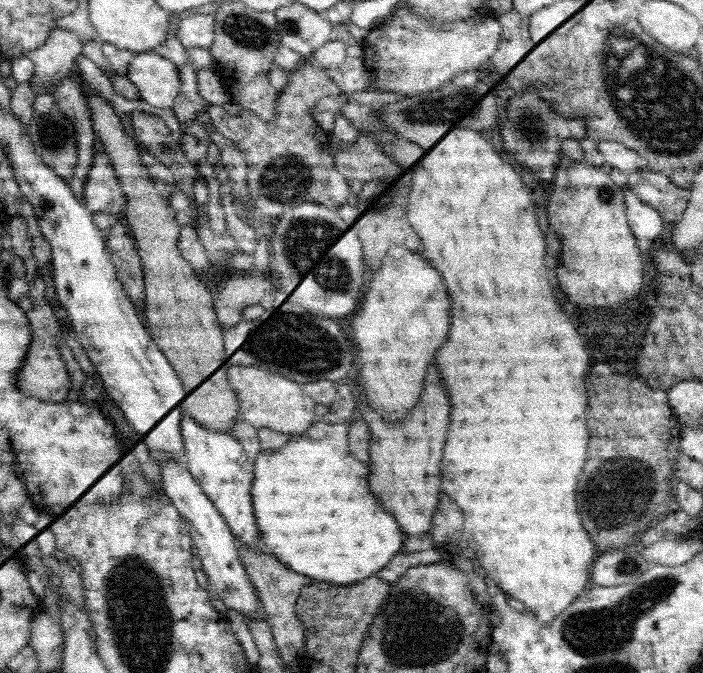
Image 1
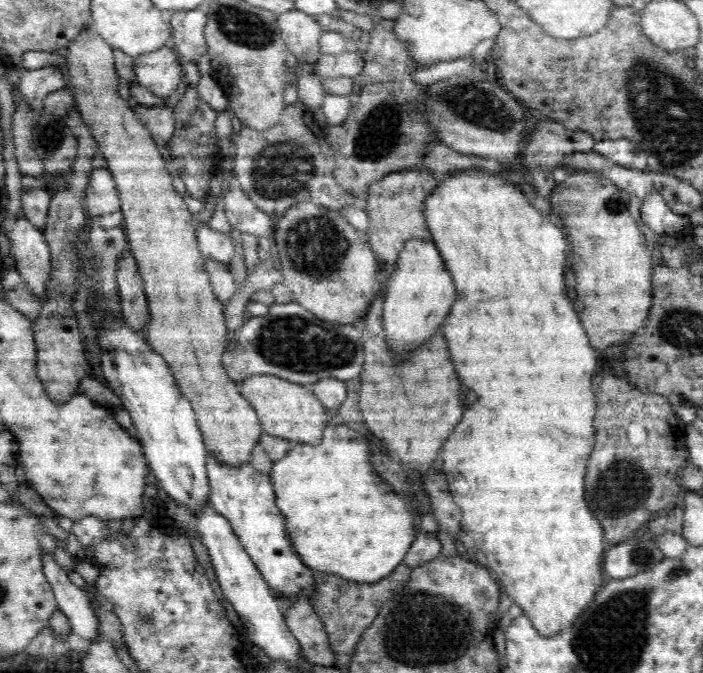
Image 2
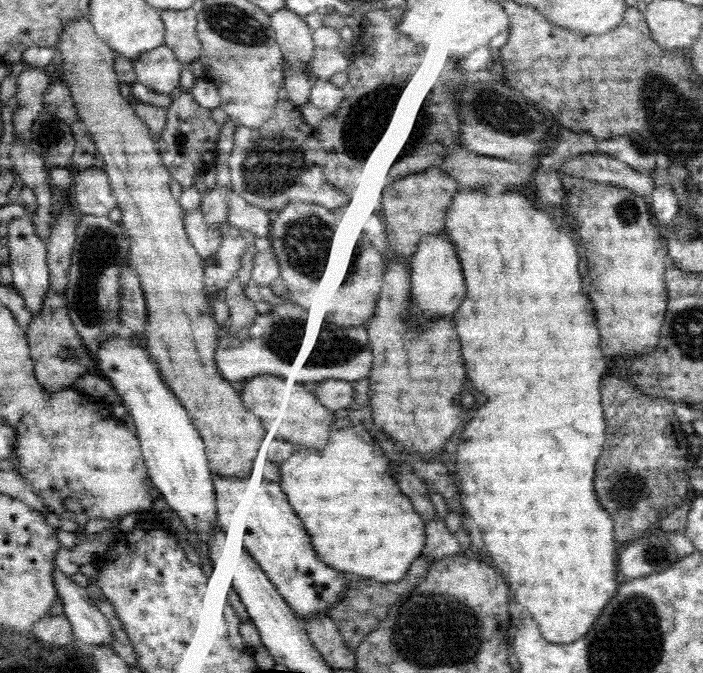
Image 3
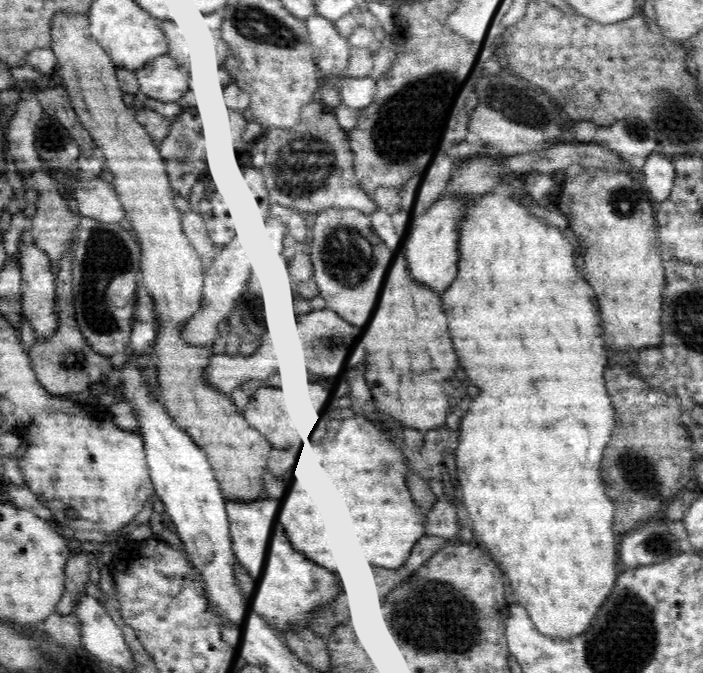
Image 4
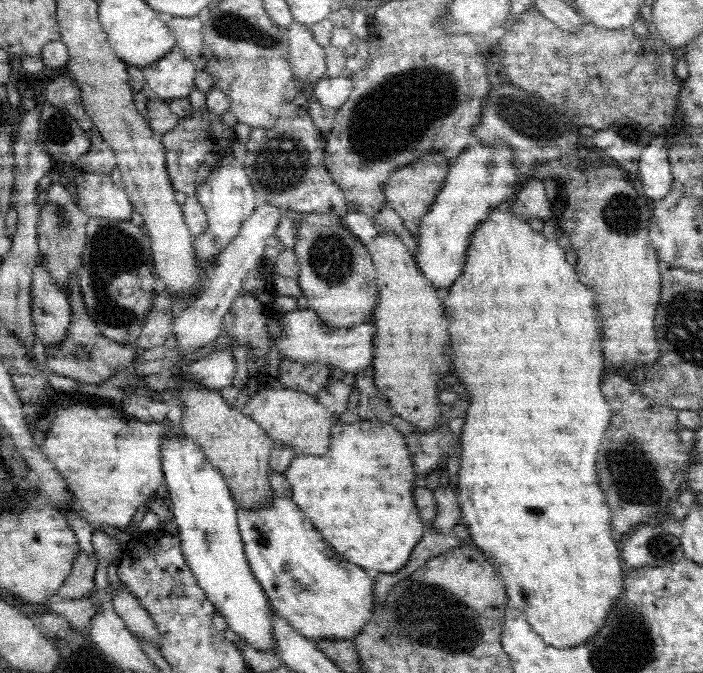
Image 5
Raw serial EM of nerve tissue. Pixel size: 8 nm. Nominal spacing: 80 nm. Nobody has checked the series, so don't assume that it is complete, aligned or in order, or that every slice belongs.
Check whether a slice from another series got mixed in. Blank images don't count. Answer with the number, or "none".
none

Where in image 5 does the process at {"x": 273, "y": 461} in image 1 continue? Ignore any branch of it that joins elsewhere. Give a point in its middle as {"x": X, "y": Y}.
{"x": 359, "y": 495}

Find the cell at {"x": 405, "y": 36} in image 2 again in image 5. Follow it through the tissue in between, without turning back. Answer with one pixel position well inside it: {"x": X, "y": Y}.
{"x": 480, "y": 5}

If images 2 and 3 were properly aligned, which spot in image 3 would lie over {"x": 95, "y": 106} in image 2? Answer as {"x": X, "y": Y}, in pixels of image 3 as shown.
{"x": 90, "y": 104}

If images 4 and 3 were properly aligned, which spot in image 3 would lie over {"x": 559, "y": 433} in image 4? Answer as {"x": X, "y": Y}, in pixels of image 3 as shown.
{"x": 559, "y": 441}

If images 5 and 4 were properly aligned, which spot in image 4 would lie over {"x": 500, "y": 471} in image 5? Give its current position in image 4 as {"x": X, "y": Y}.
{"x": 504, "y": 465}

